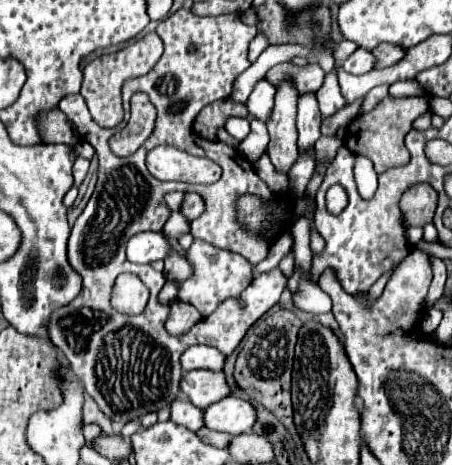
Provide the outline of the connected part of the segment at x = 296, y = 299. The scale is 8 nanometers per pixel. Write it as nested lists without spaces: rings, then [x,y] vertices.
[[[301,280],[297,292],[293,294],[293,304],[301,312],[323,314],[332,311],[332,301],[315,282]]]

